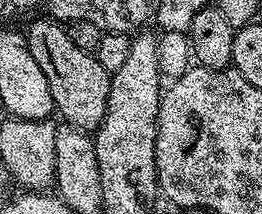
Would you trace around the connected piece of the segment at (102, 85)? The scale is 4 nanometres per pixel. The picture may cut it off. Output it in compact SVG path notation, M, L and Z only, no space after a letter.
M49 18L38 20L25 33L26 45L30 48L36 66L48 78L48 87L52 90L52 102L55 113L63 116L65 123L81 132L95 133L104 122L108 110L108 90L112 73L100 66L97 55L79 50L68 38L66 28Z

